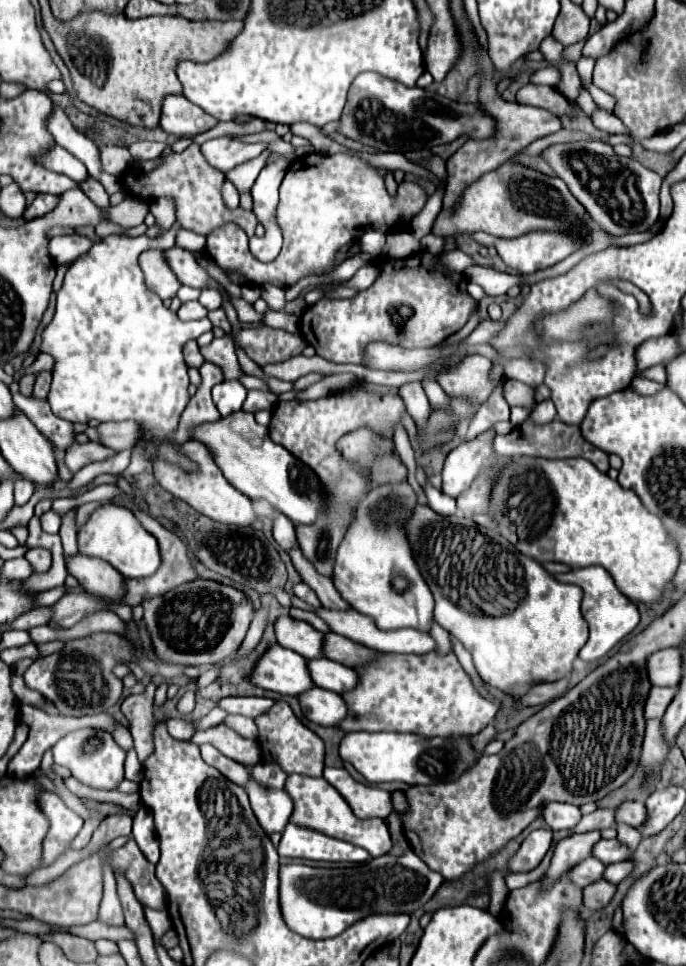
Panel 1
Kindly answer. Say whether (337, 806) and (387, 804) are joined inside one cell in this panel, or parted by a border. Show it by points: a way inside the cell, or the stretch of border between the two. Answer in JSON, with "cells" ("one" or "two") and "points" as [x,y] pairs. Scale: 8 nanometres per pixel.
{"cells":"two","points":[[322,776],[343,795],[356,816],[359,816],[361,819],[371,817],[384,818]]}

